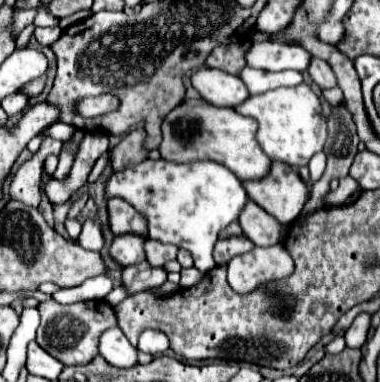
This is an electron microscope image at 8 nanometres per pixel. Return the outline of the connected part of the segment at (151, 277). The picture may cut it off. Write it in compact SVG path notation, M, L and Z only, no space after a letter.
M146 260L136 266L126 266L122 272L122 284L126 286L128 294L136 294L154 286L162 286L166 282L166 270L154 268Z

